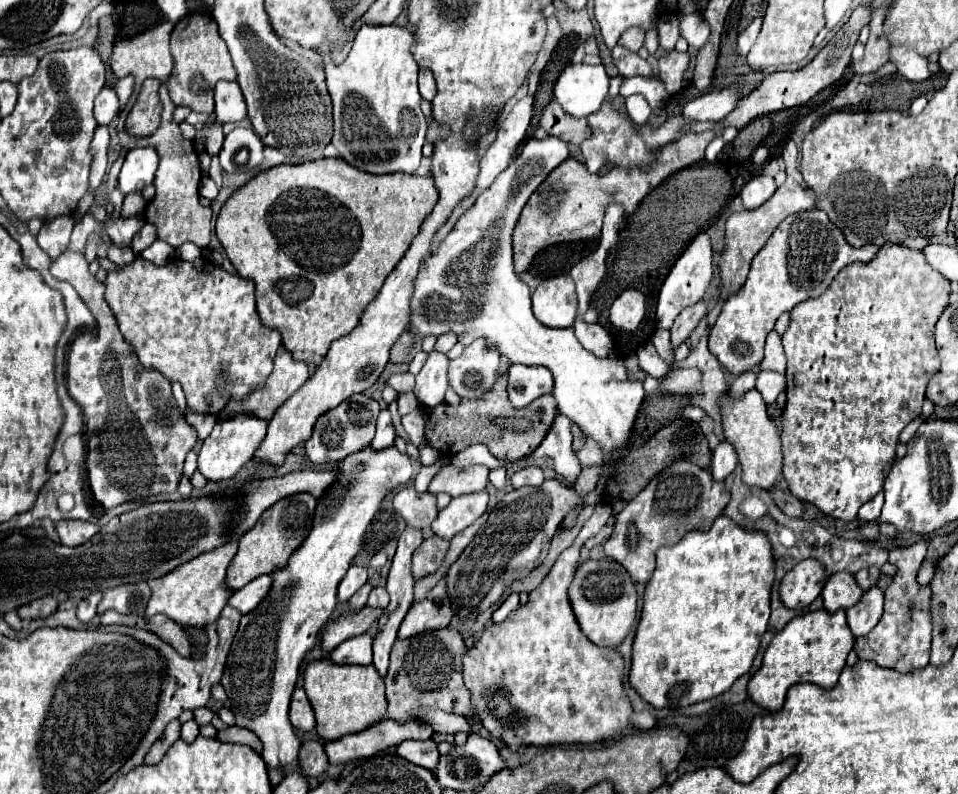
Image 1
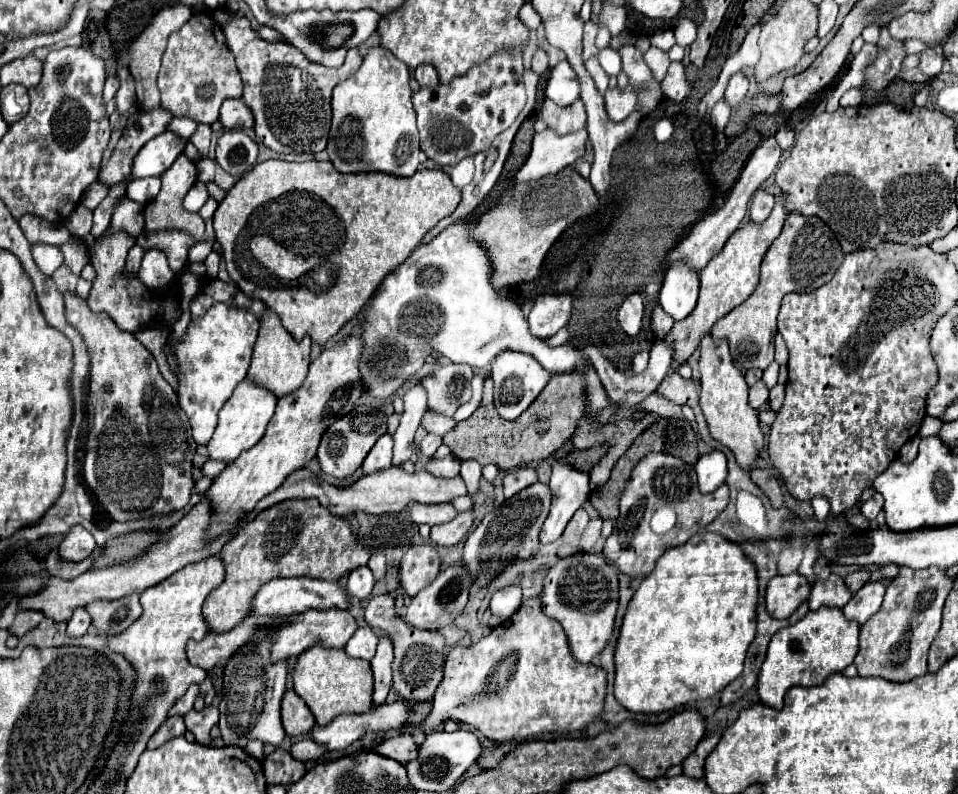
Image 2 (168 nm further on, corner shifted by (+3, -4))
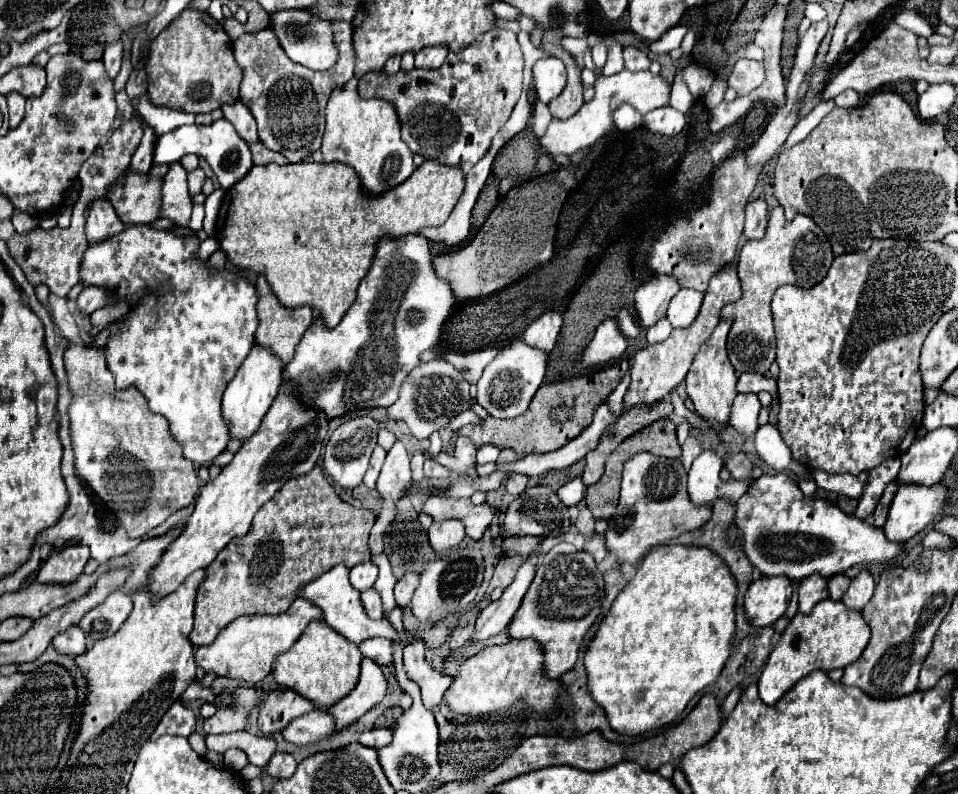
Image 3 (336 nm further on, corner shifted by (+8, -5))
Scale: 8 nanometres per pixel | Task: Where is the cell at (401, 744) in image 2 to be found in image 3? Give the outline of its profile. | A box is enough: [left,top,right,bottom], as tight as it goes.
[359,729,393,749]

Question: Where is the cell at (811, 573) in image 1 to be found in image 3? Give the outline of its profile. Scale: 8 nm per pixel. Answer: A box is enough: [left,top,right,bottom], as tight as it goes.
[745,575,791,627]

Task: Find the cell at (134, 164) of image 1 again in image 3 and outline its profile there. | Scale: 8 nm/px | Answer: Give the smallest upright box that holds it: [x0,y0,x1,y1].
[153,119,253,189]

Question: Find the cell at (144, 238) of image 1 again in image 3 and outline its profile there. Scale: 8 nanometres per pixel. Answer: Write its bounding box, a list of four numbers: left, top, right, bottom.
[77,287,113,315]

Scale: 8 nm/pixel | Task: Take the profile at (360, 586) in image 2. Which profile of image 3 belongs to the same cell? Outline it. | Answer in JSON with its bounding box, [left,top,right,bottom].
[349,561,377,591]

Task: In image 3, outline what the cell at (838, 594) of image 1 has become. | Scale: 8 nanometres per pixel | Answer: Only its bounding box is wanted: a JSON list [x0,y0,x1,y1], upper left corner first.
[799,575,829,613]

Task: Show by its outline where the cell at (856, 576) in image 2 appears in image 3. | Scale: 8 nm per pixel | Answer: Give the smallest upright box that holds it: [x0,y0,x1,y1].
[829,573,851,601]

